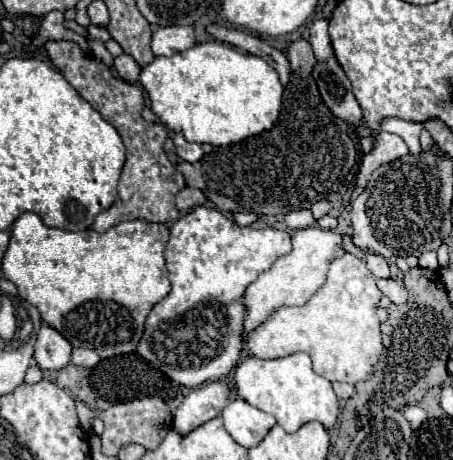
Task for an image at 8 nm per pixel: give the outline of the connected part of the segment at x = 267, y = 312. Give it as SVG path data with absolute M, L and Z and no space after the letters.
M306 227L292 233L292 251L284 257L278 257L276 263L258 275L254 283L250 283L242 295L242 305L246 307L244 315L244 339L262 325L276 309L304 305L326 281L328 265L342 257L342 235L334 231L324 231L320 227Z

